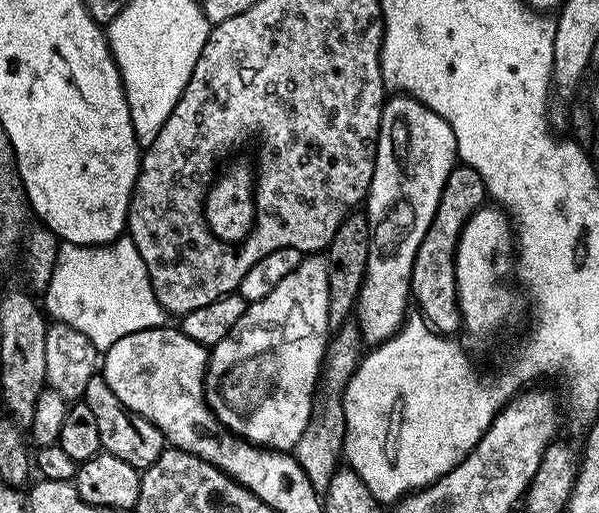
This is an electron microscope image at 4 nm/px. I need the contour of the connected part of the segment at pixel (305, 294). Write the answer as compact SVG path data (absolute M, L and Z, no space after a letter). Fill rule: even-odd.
M319 254L304 255L293 274L273 286L265 298L250 301L240 311L237 326L233 326L233 330L229 330L229 334L209 352L210 379L219 383L219 396L224 406L239 415L237 436L276 450L294 449L313 417L311 399L315 396L315 384L317 388L321 380L330 325L327 262Z

